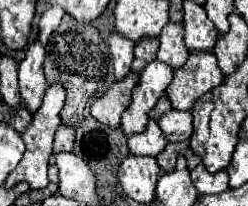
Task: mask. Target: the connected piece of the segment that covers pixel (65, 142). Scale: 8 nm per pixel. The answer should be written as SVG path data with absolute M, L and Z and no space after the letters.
M61 123L57 133L55 133L55 141L53 141L53 151L71 151L73 149L73 137L75 137L75 129Z

